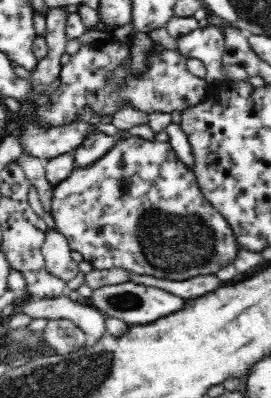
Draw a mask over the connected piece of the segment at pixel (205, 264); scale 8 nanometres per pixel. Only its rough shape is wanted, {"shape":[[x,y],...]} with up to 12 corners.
{"shape":[[129,136],[55,186],[94,270],[186,281],[242,245],[174,144]]}

